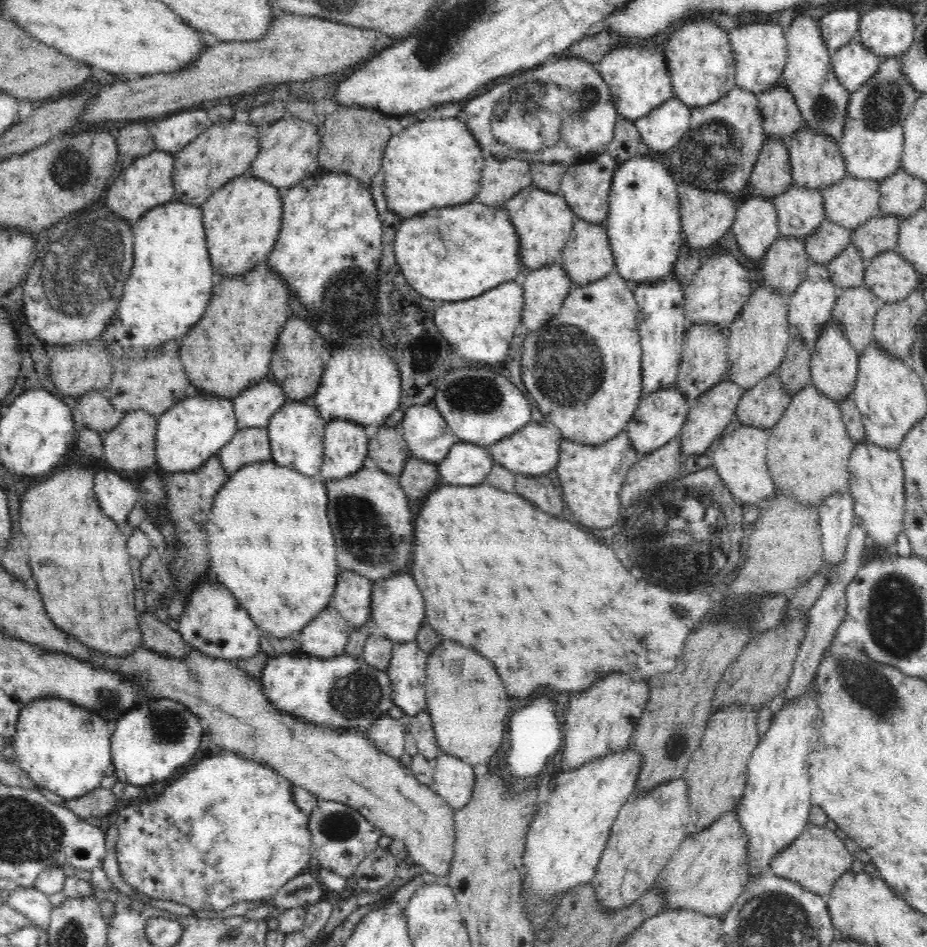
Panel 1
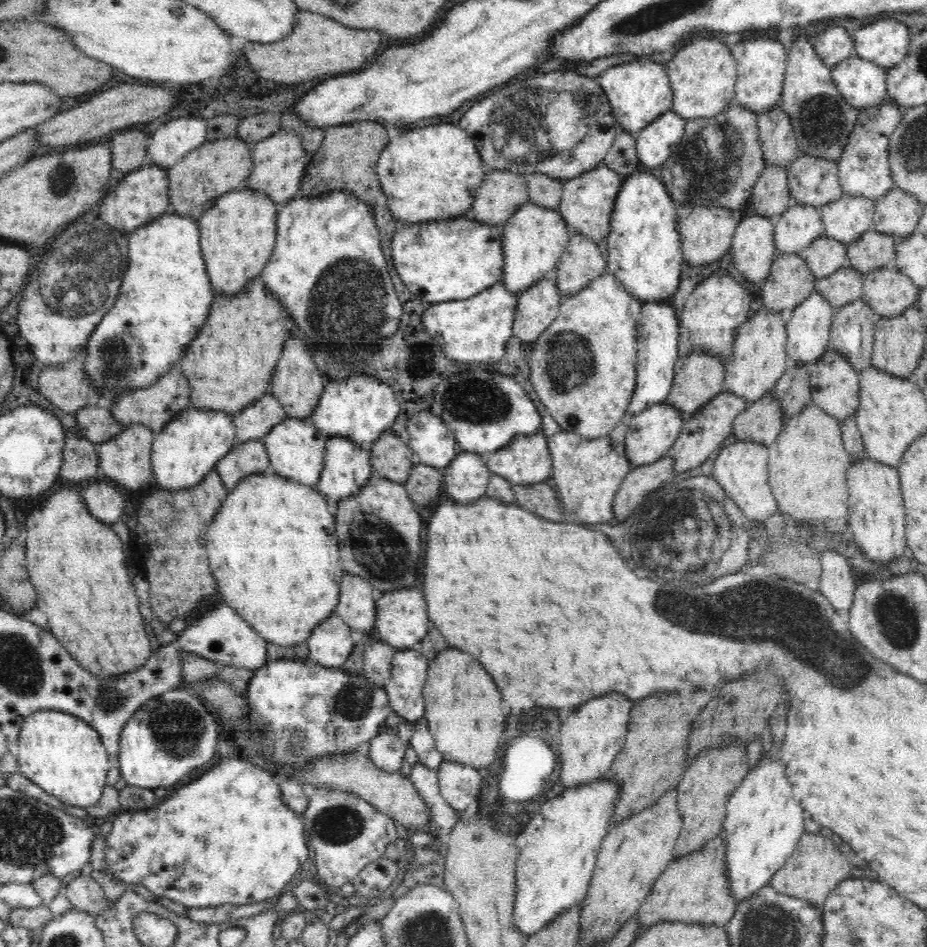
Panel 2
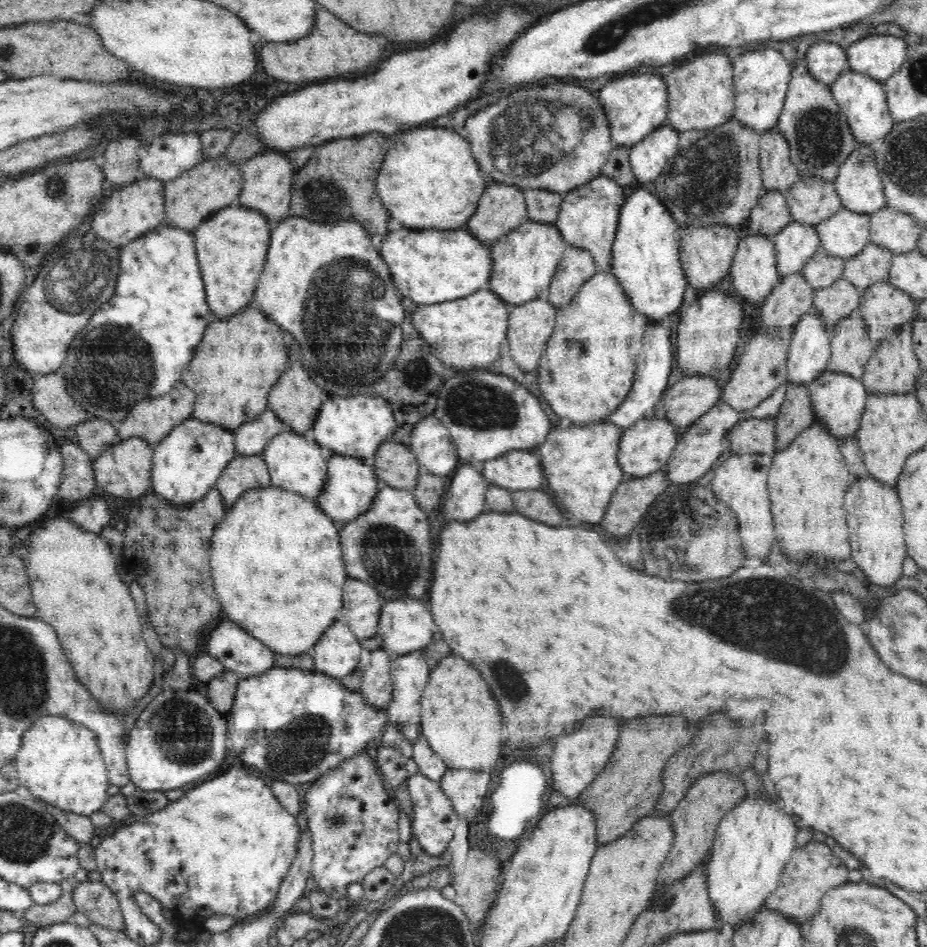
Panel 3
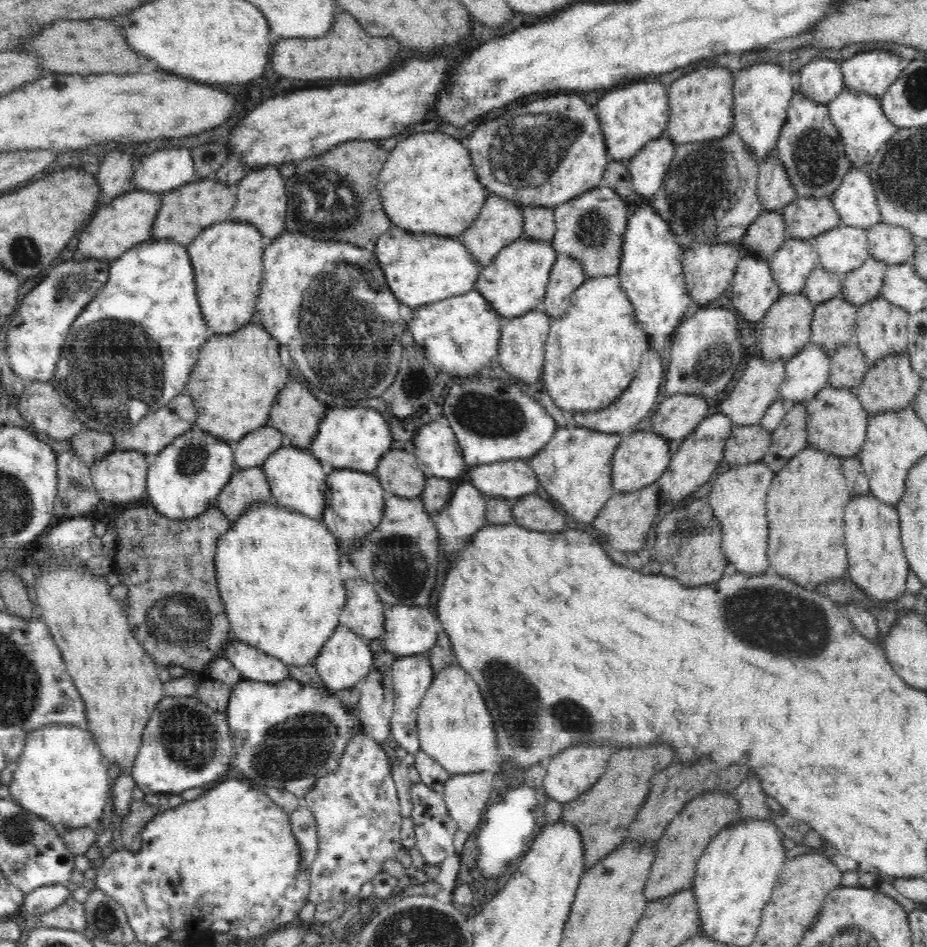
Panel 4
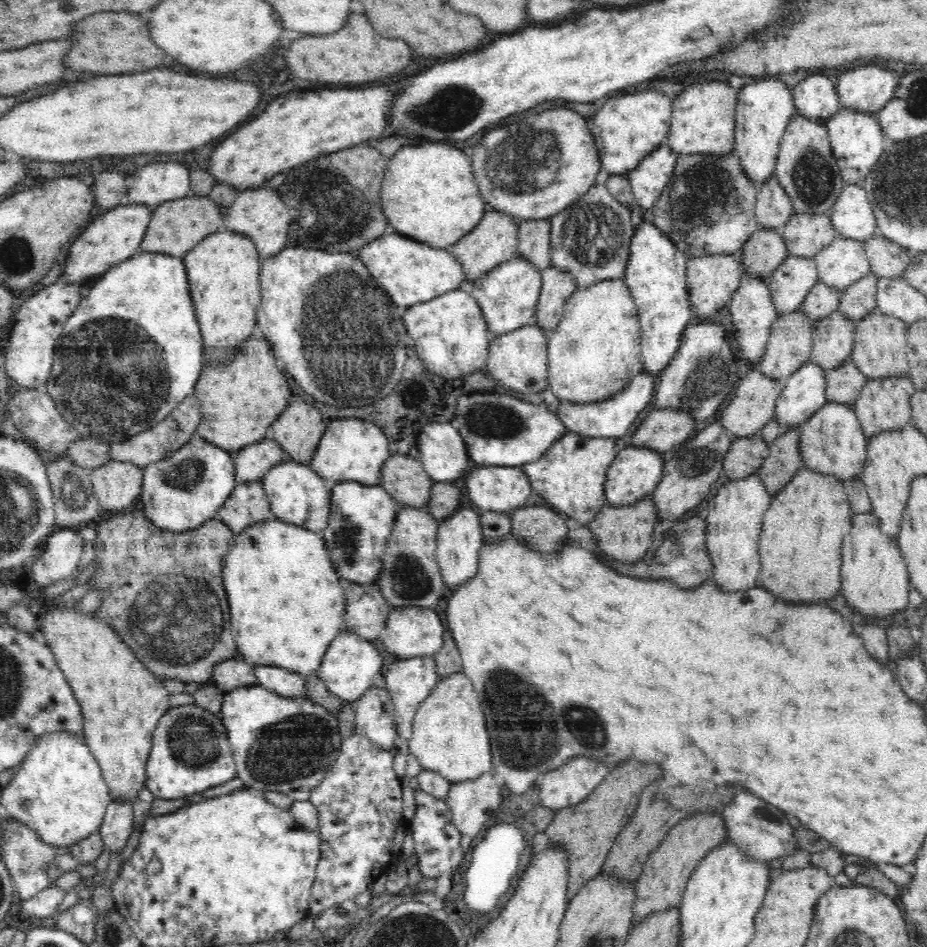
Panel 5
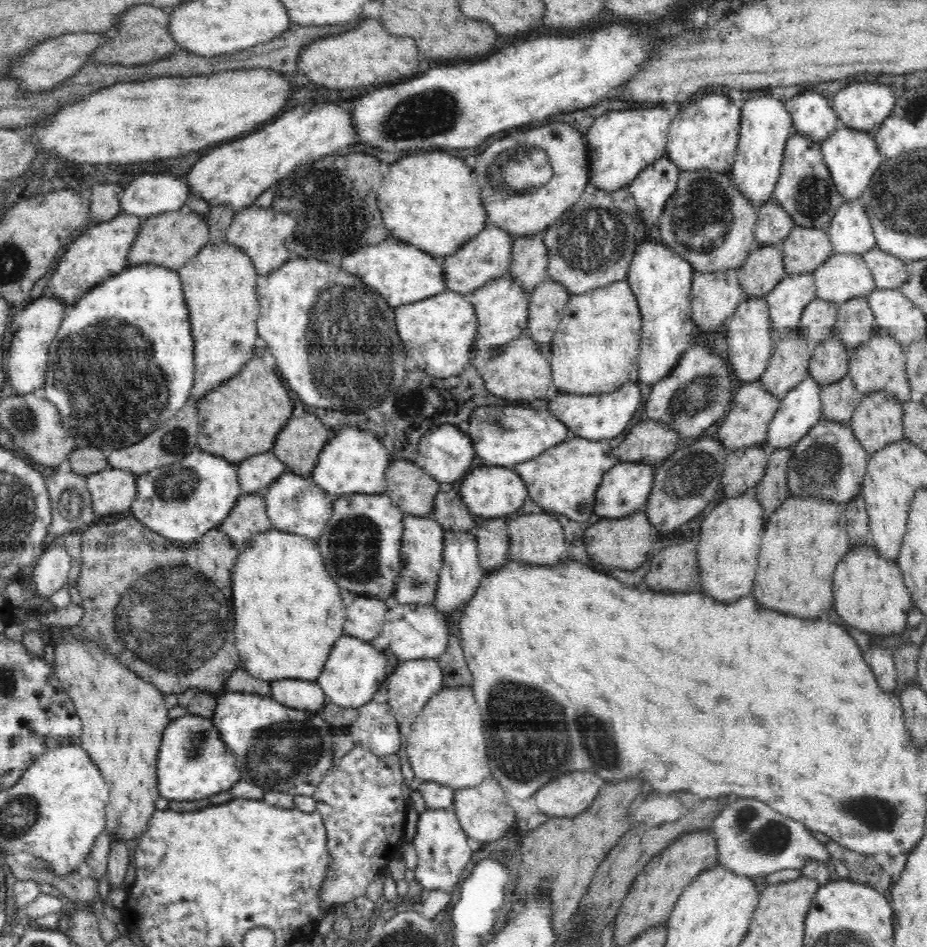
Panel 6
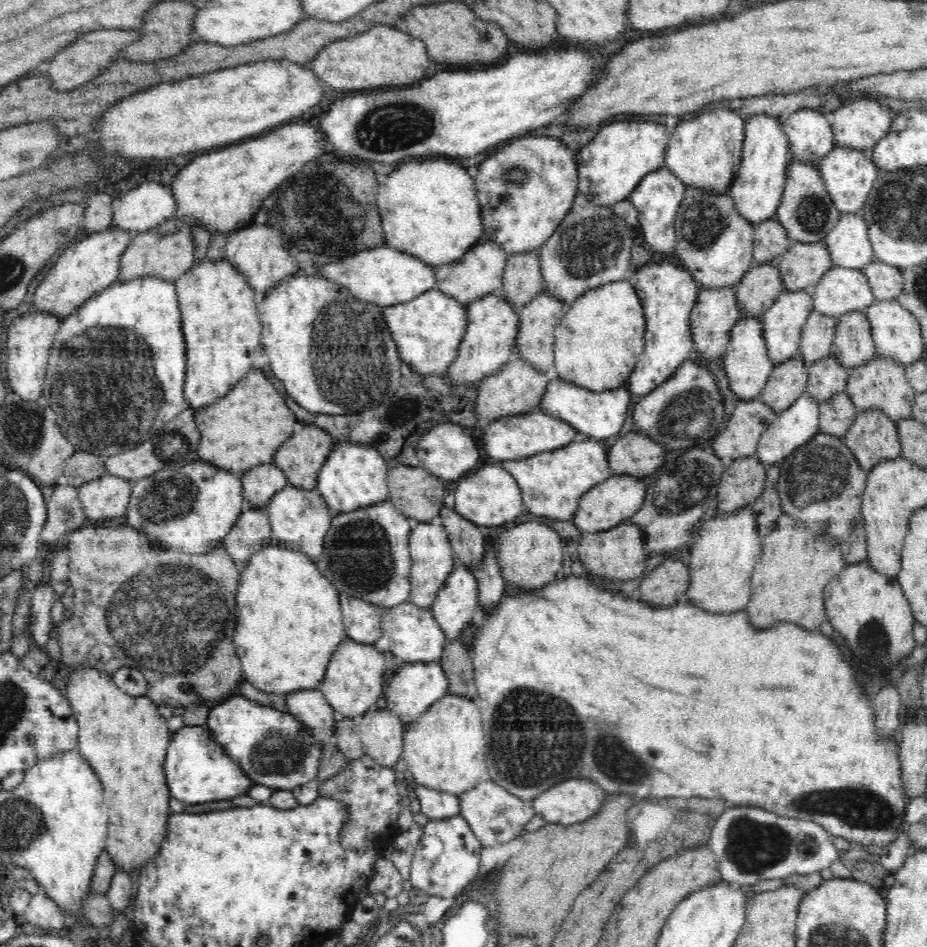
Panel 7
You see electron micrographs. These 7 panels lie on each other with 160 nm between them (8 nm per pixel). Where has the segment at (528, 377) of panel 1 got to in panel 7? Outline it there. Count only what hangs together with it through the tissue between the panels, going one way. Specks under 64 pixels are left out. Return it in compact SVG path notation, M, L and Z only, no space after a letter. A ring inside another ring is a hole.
M630 278L586 291L567 305L564 316L554 331L555 360L552 374L593 392L616 390L626 386L626 380L636 366L636 354L641 356L644 350L645 324L642 301L638 298Z

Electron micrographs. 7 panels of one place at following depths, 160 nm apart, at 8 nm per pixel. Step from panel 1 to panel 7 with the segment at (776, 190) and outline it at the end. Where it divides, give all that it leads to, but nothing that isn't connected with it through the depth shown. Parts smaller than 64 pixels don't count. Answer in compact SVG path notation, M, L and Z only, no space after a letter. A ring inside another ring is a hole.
M777 259L769 263L754 264L734 285L740 316L760 318L783 290Z

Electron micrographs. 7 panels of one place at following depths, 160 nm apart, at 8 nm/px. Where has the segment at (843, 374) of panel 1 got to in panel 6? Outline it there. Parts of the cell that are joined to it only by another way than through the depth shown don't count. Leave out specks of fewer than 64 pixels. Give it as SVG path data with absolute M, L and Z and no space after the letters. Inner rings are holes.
M822 419L792 446L792 450L793 457L788 460L786 470L789 498L814 496L844 506L861 495L870 456L848 425Z

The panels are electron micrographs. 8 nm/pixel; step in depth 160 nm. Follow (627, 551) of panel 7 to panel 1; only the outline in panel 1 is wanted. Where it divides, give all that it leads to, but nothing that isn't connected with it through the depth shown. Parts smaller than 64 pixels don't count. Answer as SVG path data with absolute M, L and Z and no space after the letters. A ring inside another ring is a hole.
M678 436L660 448L641 455L633 464L619 493L623 507L632 506L637 498L658 483L672 479L684 460Z

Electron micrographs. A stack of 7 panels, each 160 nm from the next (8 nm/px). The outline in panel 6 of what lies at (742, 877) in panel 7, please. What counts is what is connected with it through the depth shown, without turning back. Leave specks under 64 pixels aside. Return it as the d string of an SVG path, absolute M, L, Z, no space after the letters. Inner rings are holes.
M740 798L725 806L710 828L717 842L718 863L736 876L754 878L784 869L801 870L810 860L827 862L831 859L822 842L813 838L804 824L778 814L756 798Z

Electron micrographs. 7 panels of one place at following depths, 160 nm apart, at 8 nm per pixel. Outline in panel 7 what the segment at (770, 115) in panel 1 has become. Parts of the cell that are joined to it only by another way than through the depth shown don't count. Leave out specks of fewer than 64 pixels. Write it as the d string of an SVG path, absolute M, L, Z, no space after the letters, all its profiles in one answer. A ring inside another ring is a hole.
M776 218L765 220L756 225L753 244L753 264L769 263L789 249L790 238L786 229Z

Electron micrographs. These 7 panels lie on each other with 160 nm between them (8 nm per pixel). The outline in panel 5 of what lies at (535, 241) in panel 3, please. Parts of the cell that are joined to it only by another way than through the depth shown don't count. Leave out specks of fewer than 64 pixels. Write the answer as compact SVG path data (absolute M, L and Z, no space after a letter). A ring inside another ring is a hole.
M520 254L500 263L482 278L466 281L464 284L464 288L478 301L491 338L526 325L534 325L541 286L541 270L532 266L532 263Z

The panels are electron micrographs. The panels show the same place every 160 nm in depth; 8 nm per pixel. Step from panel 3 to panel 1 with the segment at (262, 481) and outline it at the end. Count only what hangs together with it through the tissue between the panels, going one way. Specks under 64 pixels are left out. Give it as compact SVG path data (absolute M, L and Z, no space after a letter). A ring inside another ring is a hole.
M267 428L239 429L219 450L218 455L228 475L238 471L245 464L272 459Z

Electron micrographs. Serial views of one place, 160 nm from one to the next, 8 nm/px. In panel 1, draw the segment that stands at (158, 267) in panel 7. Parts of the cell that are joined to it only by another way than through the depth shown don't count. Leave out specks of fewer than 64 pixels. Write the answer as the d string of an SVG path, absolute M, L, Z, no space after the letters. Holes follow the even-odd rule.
M236 119L211 124L200 136L174 154L174 200L201 206L214 191L234 177L248 173L260 150L261 127Z

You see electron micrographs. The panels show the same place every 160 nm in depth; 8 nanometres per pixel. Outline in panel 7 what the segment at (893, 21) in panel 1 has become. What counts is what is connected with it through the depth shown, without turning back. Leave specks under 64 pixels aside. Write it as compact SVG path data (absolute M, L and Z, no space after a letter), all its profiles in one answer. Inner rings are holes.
M852 96L830 115L833 137L838 147L869 153L888 134L892 113L874 97Z

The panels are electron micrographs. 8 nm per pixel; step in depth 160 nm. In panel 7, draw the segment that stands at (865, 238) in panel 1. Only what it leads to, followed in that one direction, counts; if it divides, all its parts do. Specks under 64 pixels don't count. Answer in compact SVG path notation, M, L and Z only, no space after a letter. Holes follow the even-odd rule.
M863 311L847 312L837 318L831 357L851 369L868 364L877 356L871 326Z

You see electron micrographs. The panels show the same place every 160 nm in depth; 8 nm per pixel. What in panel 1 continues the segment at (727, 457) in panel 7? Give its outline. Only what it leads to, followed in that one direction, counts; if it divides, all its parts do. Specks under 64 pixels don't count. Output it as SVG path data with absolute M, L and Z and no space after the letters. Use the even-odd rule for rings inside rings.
M766 284L750 295L740 314L728 323L725 330L727 348L727 380L742 390L754 388L760 380L775 373L782 364L791 339L788 312L790 294L778 293Z

